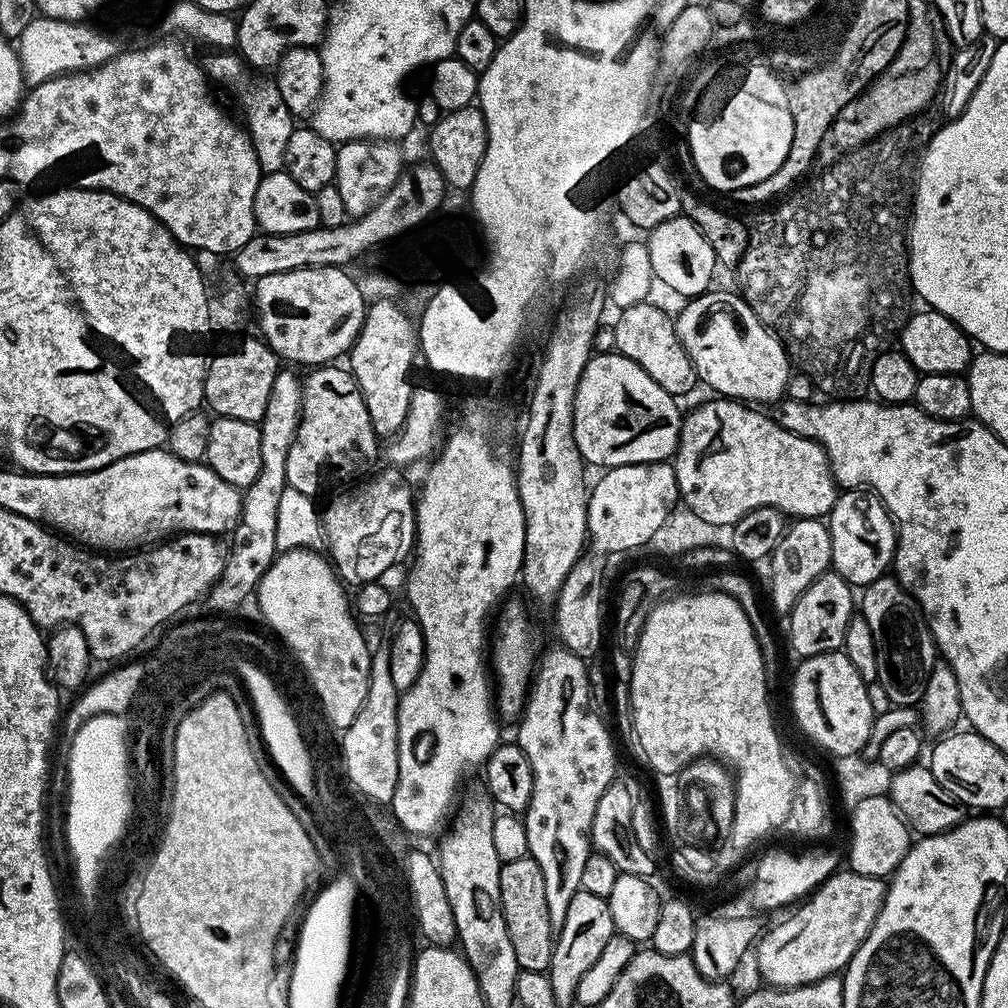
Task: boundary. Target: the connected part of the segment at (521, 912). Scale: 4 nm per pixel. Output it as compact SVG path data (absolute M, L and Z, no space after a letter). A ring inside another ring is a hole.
M527 854L516 856L513 860L505 859L500 866L500 897L502 898L502 914L506 918L506 931L510 933L510 942L514 945L514 958L518 958L518 966L522 972L547 973L552 961L552 945L554 930L550 926L550 910L546 910L546 889L542 878L542 870L538 862Z

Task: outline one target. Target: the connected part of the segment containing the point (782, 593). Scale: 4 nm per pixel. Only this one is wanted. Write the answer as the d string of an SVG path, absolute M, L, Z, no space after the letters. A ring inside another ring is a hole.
M796 518L785 527L784 537L772 551L772 604L783 614L792 608L806 594L806 590L817 578L829 571L832 562L832 543L827 523L820 518Z

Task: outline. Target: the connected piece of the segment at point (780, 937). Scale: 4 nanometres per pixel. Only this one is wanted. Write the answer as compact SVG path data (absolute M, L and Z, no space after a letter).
M837 870L799 905L793 916L765 931L754 945L756 968L774 988L797 988L803 984L816 984L822 978L837 975L847 968L858 946L870 934L884 901L886 884L879 876L863 876L851 870Z

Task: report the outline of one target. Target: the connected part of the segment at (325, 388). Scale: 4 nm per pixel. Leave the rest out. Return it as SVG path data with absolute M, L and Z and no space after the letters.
M340 366L317 367L313 371L316 373L304 380L300 425L294 446L290 446L290 454L286 458L288 487L313 498L319 497L319 492L327 488L335 489L363 477L376 460L378 437L370 410L355 376L347 367L336 367Z

